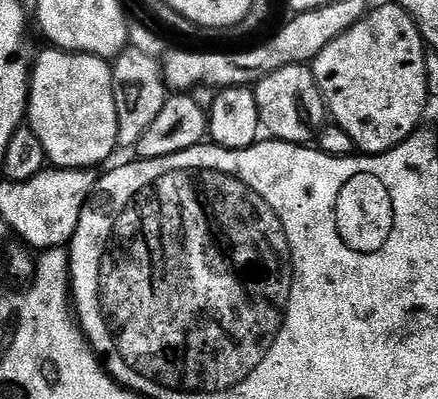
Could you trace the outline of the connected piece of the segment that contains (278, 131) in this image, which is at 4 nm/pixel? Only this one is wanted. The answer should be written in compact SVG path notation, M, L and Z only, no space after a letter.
M309 66L280 67L253 84L252 90L256 99L258 121L267 136L280 139L284 143L302 145L309 140L306 138L310 135L310 127L317 128L323 122L324 104L314 85Z

